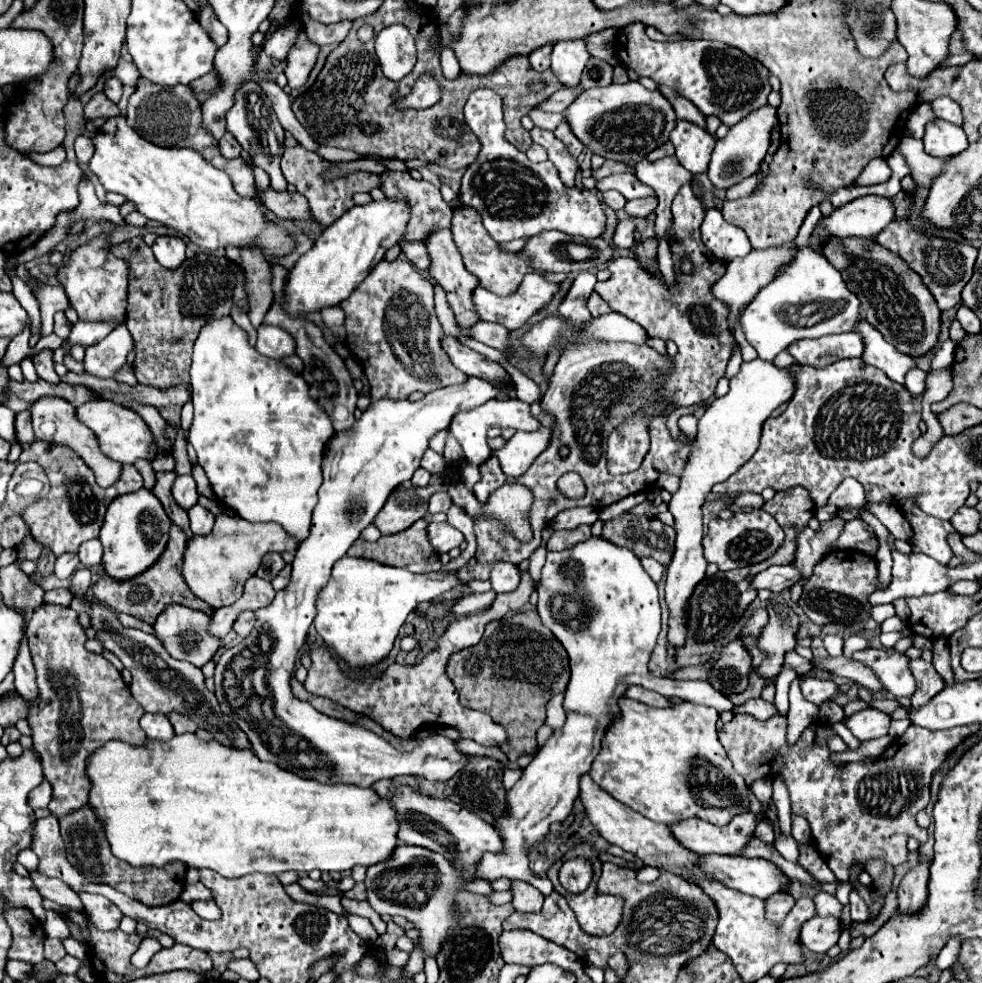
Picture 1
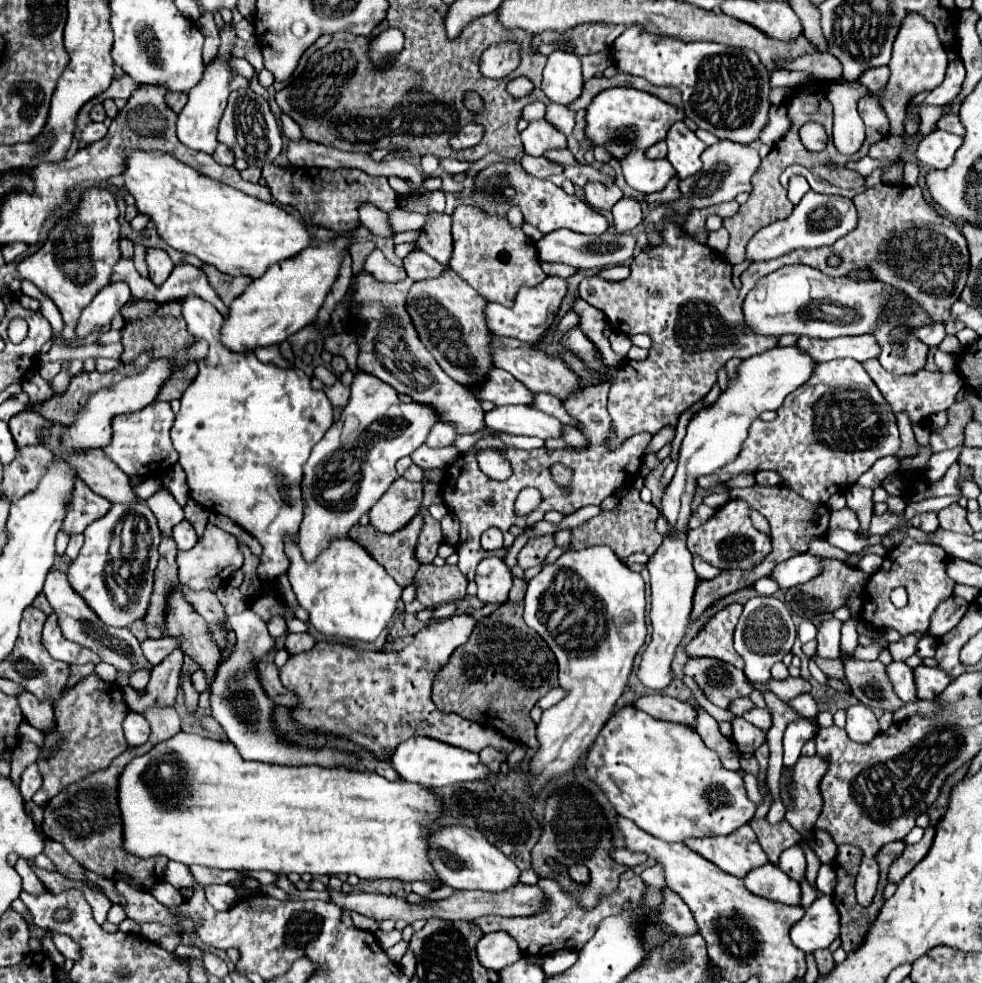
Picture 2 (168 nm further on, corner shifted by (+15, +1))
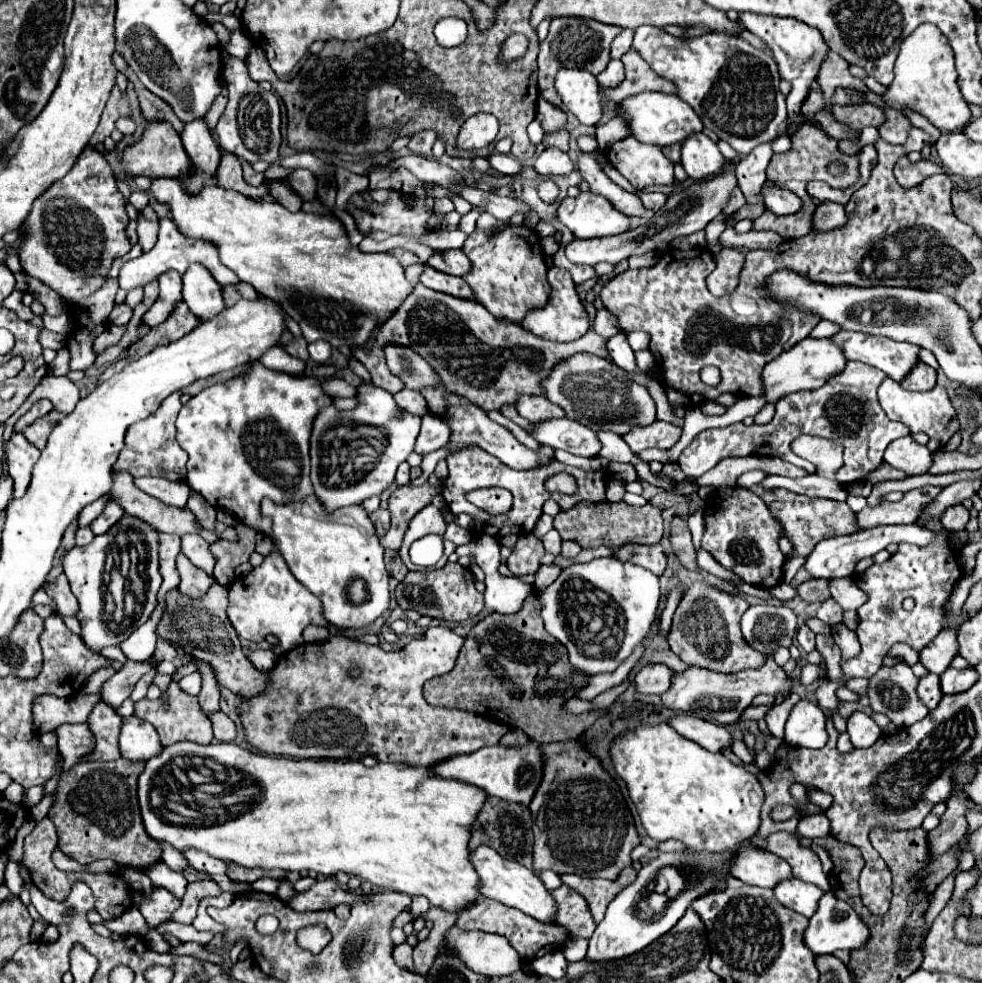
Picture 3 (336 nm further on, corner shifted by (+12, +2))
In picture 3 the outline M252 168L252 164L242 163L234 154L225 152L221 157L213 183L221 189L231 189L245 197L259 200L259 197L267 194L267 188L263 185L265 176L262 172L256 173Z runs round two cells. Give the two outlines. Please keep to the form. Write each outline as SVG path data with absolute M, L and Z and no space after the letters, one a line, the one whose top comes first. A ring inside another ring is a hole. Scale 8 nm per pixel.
M227 152L221 157L213 183L221 189L231 189L255 200L259 200L259 197L264 197L267 194L267 188L263 184L252 186L244 180L242 161L234 154Z
M247 162L242 163L244 180L246 180L247 183L252 186L262 185L263 179L265 178L264 174L262 172L256 173L256 171L252 168L252 164L249 164Z

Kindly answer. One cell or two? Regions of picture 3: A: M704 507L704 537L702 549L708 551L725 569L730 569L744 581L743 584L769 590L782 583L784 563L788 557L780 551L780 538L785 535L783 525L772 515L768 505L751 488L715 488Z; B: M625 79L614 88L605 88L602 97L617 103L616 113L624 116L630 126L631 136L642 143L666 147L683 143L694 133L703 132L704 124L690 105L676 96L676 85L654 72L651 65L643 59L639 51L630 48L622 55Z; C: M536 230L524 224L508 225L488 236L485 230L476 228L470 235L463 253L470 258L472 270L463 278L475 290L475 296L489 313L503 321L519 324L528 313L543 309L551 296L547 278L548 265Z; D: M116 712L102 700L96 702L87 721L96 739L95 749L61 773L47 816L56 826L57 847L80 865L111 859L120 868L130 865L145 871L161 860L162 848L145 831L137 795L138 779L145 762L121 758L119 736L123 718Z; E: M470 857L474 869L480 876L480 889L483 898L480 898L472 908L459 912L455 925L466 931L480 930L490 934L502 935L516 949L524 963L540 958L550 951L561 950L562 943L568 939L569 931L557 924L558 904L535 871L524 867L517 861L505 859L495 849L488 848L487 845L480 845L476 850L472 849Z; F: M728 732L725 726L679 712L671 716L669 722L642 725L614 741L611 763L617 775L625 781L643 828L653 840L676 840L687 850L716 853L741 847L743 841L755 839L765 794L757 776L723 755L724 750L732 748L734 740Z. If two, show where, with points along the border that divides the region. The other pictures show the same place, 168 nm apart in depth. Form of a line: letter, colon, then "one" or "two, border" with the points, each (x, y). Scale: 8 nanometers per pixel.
A: one
B: two, border (674, 94), (648, 90), (628, 96), (617, 104)
C: one
D: two, border (120, 758), (118, 757), (113, 760), (85, 760), (81, 762)
E: two, border (483, 898), (493, 898), (541, 922), (556, 924)
F: two, border (667, 724), (709, 751), (722, 754)

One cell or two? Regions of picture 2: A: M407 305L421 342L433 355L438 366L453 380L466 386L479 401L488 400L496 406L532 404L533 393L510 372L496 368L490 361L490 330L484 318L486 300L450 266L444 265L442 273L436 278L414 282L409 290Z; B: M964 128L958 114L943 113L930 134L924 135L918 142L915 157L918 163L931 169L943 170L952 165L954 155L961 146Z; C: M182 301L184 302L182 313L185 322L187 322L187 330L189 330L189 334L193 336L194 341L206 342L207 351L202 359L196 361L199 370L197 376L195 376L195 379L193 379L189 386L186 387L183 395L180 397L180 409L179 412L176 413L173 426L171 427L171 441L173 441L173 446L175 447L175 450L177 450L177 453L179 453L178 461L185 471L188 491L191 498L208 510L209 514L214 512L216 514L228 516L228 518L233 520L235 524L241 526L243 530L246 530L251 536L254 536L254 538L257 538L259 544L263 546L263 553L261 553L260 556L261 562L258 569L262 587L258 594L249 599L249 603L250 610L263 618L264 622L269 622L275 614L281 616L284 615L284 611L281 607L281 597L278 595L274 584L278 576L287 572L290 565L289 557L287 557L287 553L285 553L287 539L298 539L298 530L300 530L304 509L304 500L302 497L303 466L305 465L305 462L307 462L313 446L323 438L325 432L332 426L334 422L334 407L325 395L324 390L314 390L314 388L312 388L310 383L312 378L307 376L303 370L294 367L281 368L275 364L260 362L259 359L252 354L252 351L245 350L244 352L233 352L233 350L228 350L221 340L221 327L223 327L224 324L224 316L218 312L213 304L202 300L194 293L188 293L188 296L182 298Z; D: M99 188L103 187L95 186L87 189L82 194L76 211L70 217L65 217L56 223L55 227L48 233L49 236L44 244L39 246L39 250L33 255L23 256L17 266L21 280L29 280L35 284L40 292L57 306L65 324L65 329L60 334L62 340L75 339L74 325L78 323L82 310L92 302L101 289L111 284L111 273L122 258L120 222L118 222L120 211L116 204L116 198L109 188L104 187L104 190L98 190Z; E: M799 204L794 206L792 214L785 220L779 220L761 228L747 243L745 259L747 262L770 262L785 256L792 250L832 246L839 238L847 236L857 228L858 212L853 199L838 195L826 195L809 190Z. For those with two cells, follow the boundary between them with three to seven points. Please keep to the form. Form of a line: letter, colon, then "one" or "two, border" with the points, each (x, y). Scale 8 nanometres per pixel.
A: two, border (494, 365), (480, 381), (466, 386)
B: two, border (935, 127), (948, 131), (961, 136)
C: one
D: one
E: one

